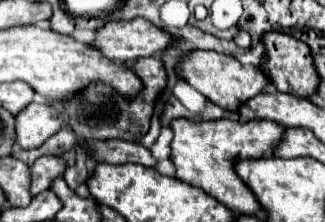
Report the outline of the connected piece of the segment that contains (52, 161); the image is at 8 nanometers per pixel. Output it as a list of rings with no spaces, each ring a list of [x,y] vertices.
[[[46,155],[46,157],[38,157],[32,165],[32,195],[38,195],[42,191],[50,189],[50,183],[64,175],[66,171],[66,161],[62,157],[54,157],[54,155]]]

